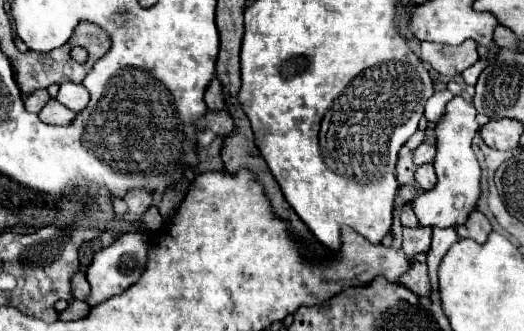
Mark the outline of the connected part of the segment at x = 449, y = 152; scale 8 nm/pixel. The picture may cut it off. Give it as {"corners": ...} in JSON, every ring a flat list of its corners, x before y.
{"corners":[[455,96,447,104,447,114,443,116,443,122,439,122,435,128,437,156,433,166,437,172,437,184,431,190,419,194,411,202,411,208,421,226,449,228,449,226,463,224,477,206,477,200,481,196,481,166,471,148,471,140,479,130,479,122,475,116,477,112,471,100,465,100,463,96]]}

